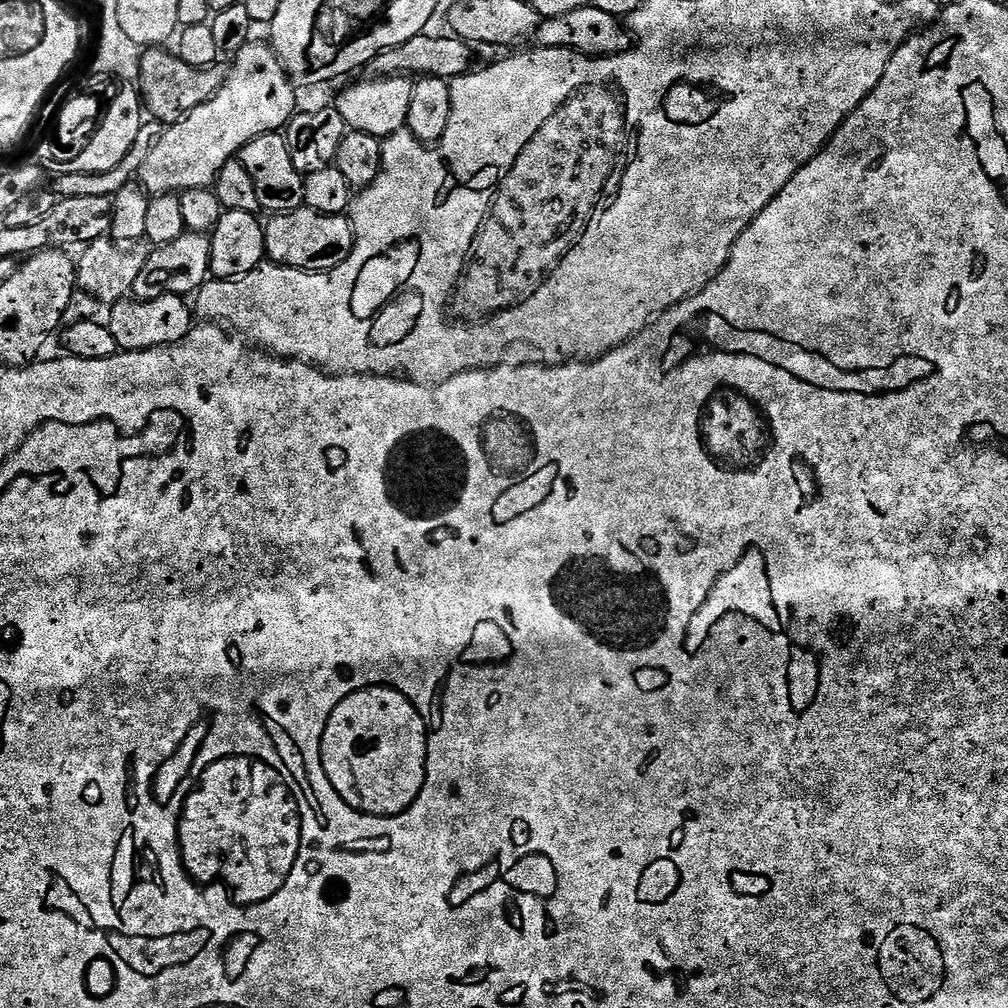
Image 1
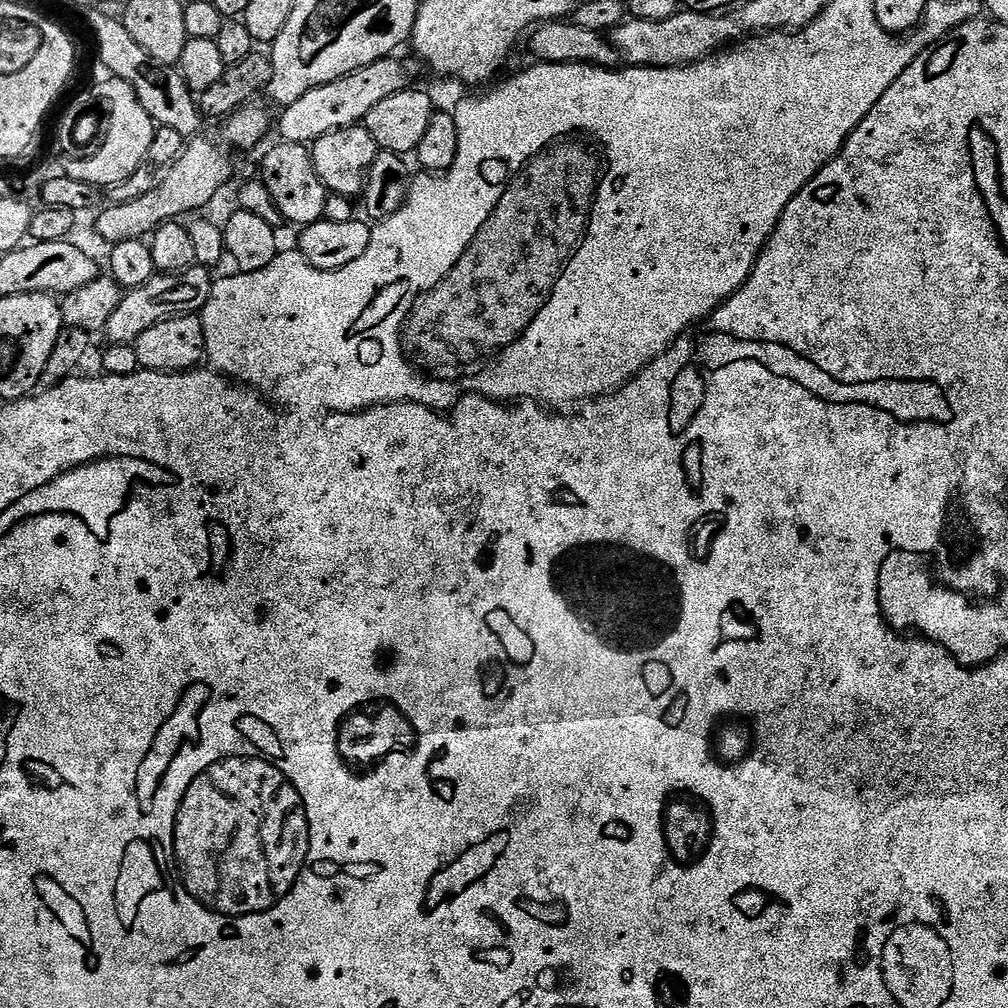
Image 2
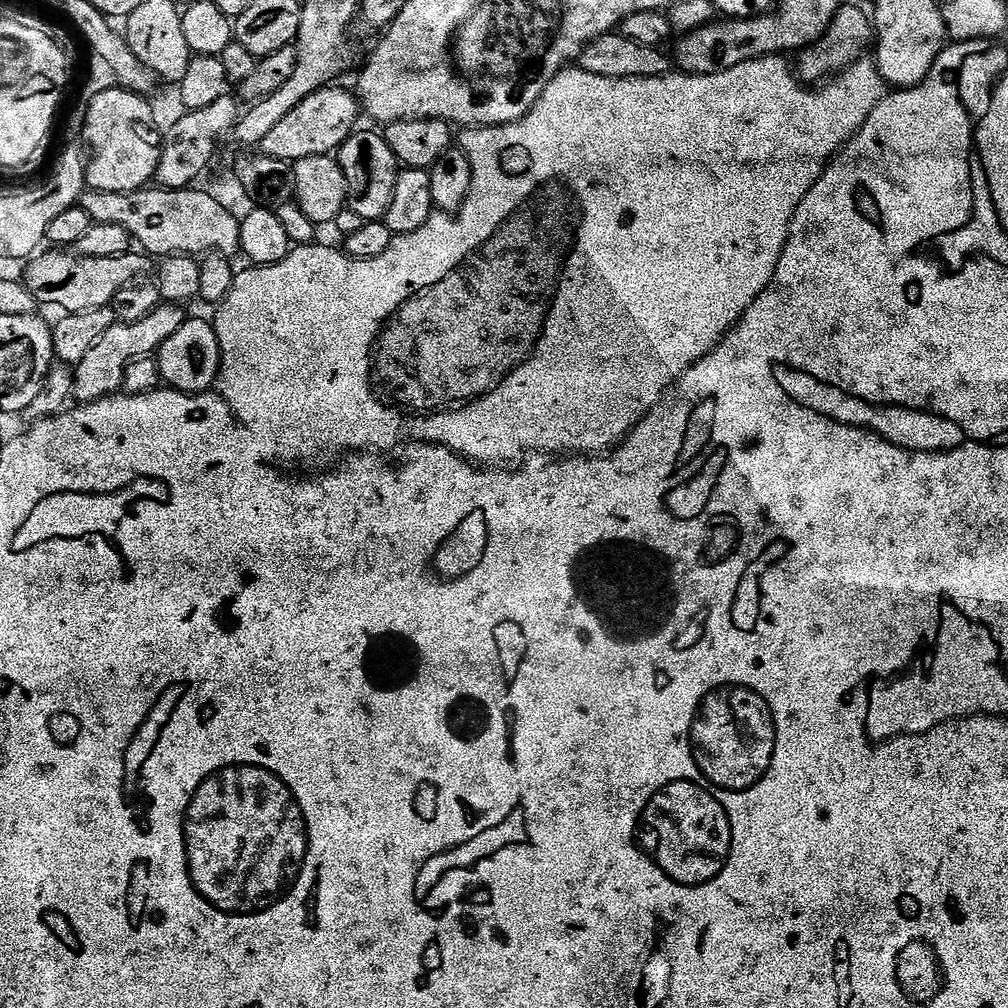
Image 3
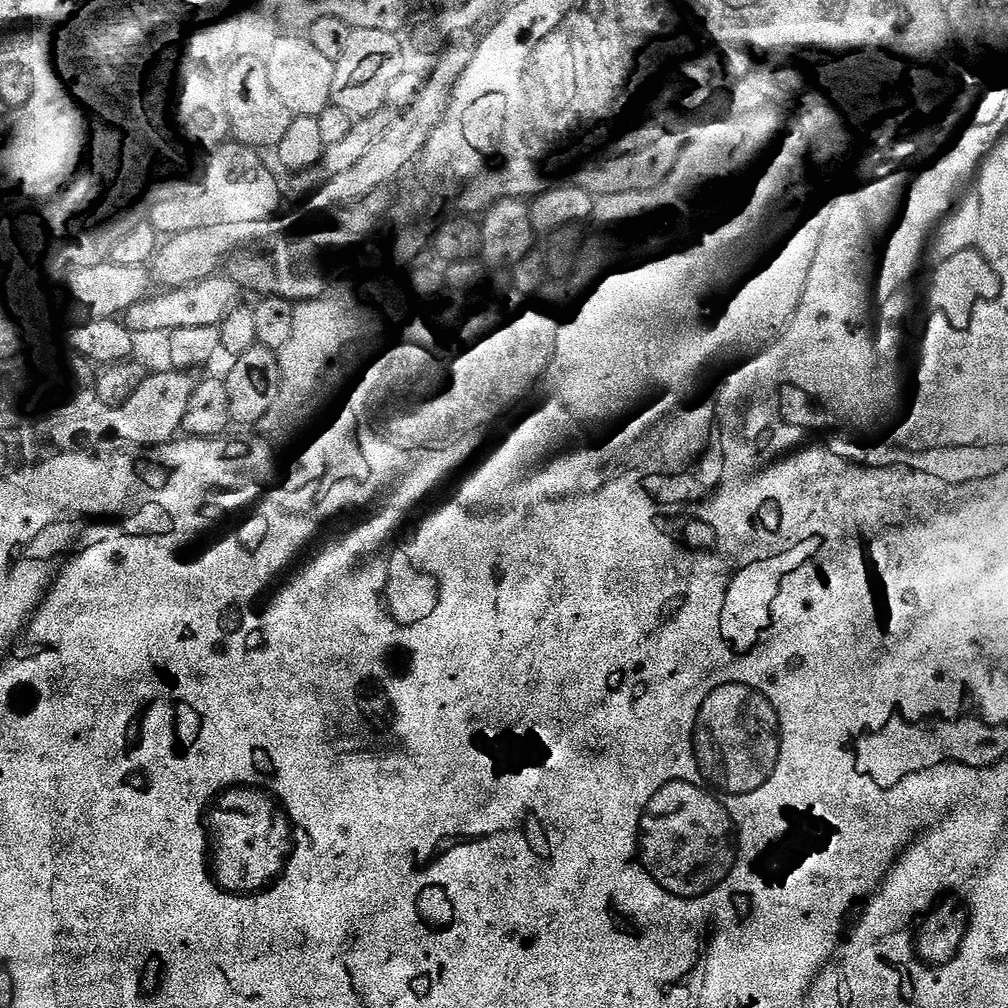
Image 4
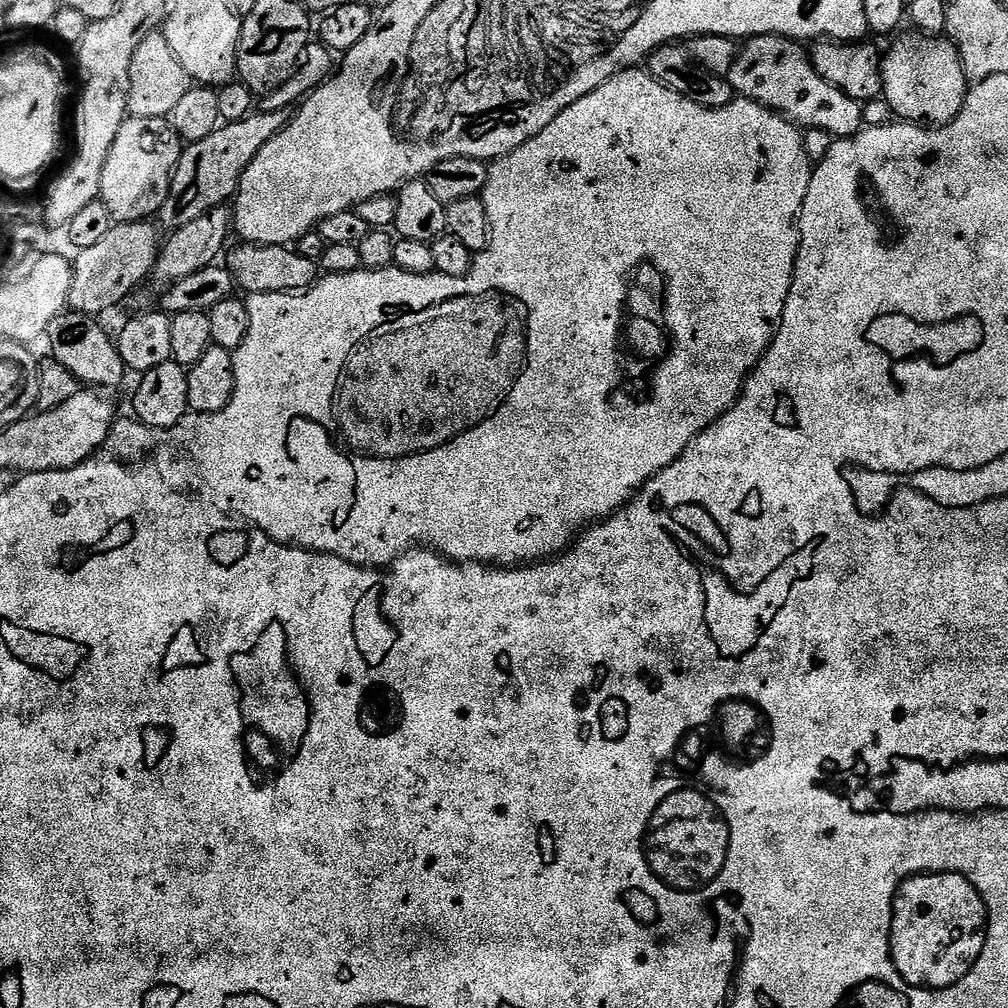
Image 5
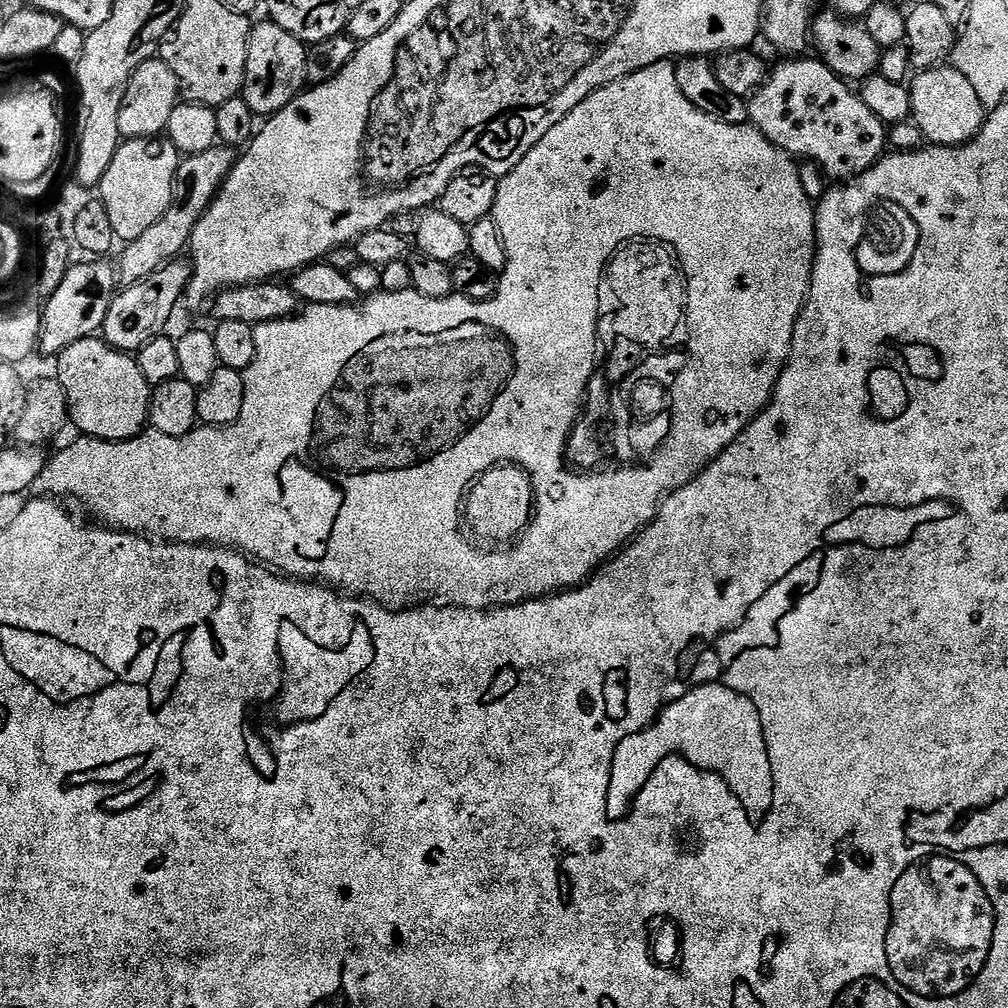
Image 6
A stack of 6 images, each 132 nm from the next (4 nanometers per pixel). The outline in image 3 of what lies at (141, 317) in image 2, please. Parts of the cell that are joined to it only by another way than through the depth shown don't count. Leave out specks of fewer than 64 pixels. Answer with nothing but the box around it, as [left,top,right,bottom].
[73,302,186,404]

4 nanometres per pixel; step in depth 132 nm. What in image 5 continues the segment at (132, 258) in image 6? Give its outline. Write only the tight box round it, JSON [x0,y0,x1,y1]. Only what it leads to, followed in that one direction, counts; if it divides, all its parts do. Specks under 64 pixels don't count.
[158,110,289,230]

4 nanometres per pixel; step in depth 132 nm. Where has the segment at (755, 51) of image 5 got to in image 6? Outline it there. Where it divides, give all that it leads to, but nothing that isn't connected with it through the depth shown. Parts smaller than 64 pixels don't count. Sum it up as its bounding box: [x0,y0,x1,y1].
[748,58,886,182]

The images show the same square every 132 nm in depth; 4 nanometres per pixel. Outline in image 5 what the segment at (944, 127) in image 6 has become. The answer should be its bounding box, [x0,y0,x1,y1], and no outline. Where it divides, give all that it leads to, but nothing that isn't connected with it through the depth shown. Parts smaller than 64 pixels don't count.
[880,35,970,124]

